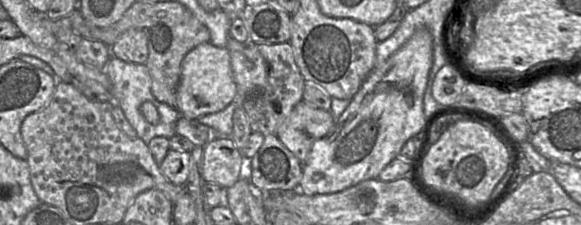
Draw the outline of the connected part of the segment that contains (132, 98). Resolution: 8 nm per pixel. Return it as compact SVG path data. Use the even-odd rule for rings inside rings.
M112 57L101 70L108 76L111 82L114 103L123 110L127 120L135 129L137 138L148 144L156 137L171 138L176 135L175 127L177 121L181 118L181 114L177 108L155 99L151 92L151 77L145 64L134 64ZM146 102L150 102L156 107L159 114L159 122L157 124L148 123L141 113L141 106Z

